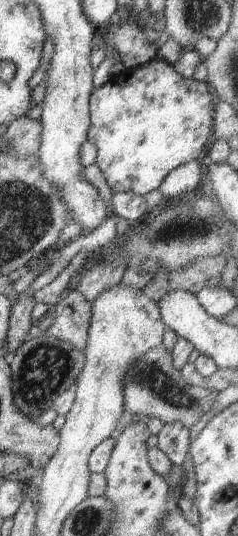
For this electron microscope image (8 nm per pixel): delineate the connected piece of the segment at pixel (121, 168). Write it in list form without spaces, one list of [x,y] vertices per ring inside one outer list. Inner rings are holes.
[[[158,58],[153,59],[147,64],[132,69],[126,69],[120,75],[112,76],[111,79],[103,86],[100,86],[100,88],[94,89],[89,99],[91,126],[87,138],[88,141],[96,144],[98,157],[96,158],[95,164],[97,164],[102,173],[104,173],[104,178],[106,179],[108,186],[112,189],[112,193],[124,192],[145,196],[153,190],[157,190],[172,170],[175,170],[192,160],[197,160],[209,136],[212,136],[210,127],[213,125],[214,103],[215,97],[206,82],[196,81],[193,78],[183,78],[172,65],[168,64],[165,60],[159,60]]]

